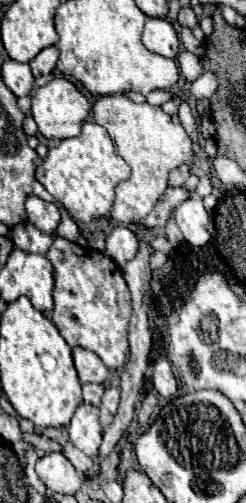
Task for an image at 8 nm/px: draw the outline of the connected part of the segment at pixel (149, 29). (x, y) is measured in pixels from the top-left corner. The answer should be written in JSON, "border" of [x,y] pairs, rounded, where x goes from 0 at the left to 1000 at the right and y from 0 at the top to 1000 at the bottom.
{"border":[[[606,36],[581,56],[581,87],[598,99],[671,111],[720,115],[728,111],[728,76],[711,56],[671,36]]]}

